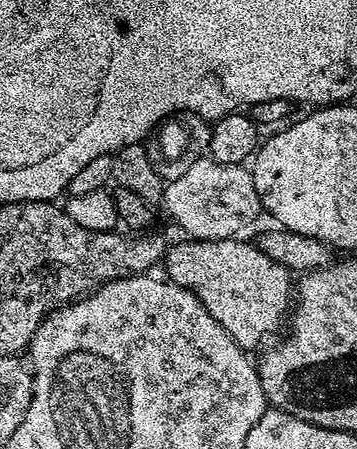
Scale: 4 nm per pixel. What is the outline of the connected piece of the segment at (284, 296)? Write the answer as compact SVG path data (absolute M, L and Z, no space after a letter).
M240 237L189 238L184 241L188 243L176 243L173 247L171 244L162 260L162 268L164 267L163 274L167 282L176 283L182 289L192 291L198 297L198 301L206 305L210 317L214 317L214 321L218 321L218 325L222 325L222 329L226 329L226 333L234 337L236 344L252 353L267 335L272 335L280 326L281 328L285 326L286 316L294 303L294 275L282 265L278 265L278 261L270 261L270 257L266 257L266 253L262 253L255 242L243 243L242 240L243 238Z

